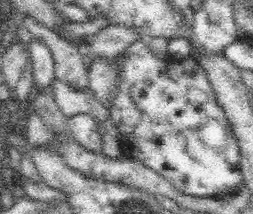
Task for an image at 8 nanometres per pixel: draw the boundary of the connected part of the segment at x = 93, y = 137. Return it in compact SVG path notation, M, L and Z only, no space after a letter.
M83 113L70 115L66 133L77 144L90 149L92 152L101 152L101 131L99 130L99 123L94 117Z

